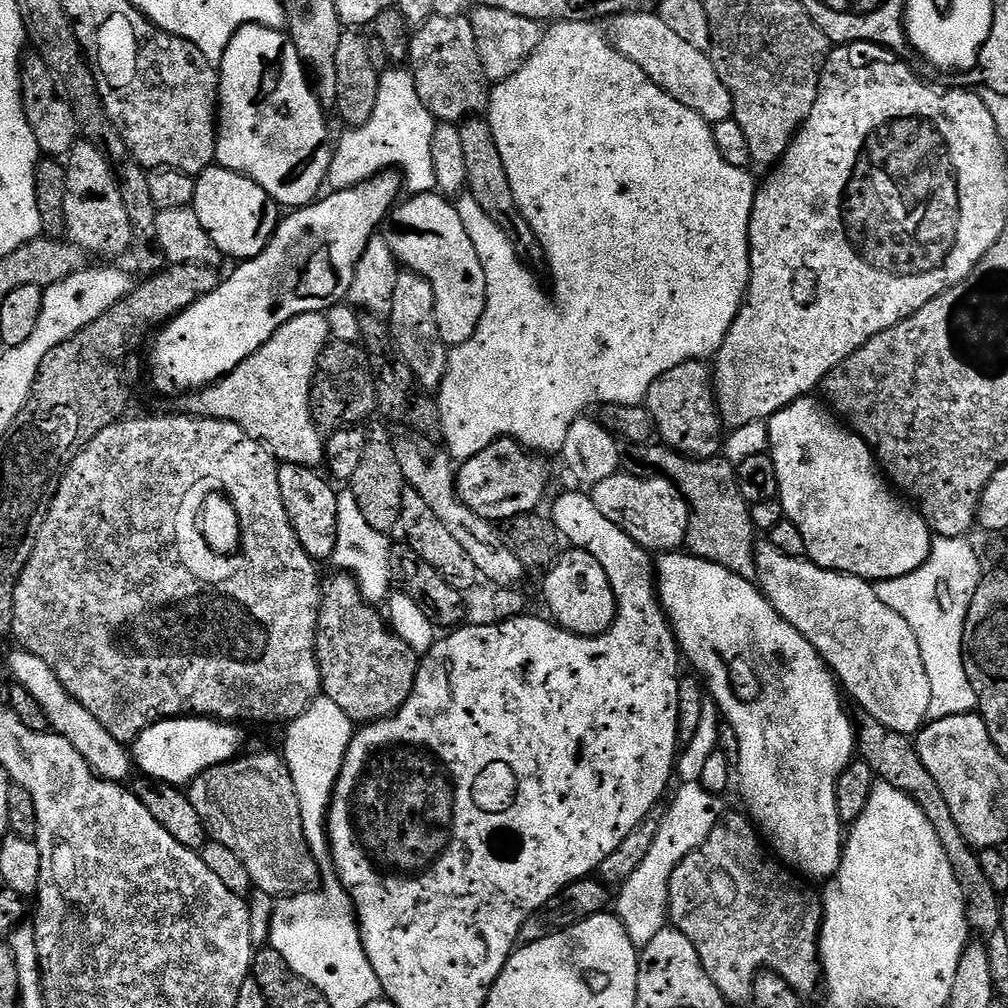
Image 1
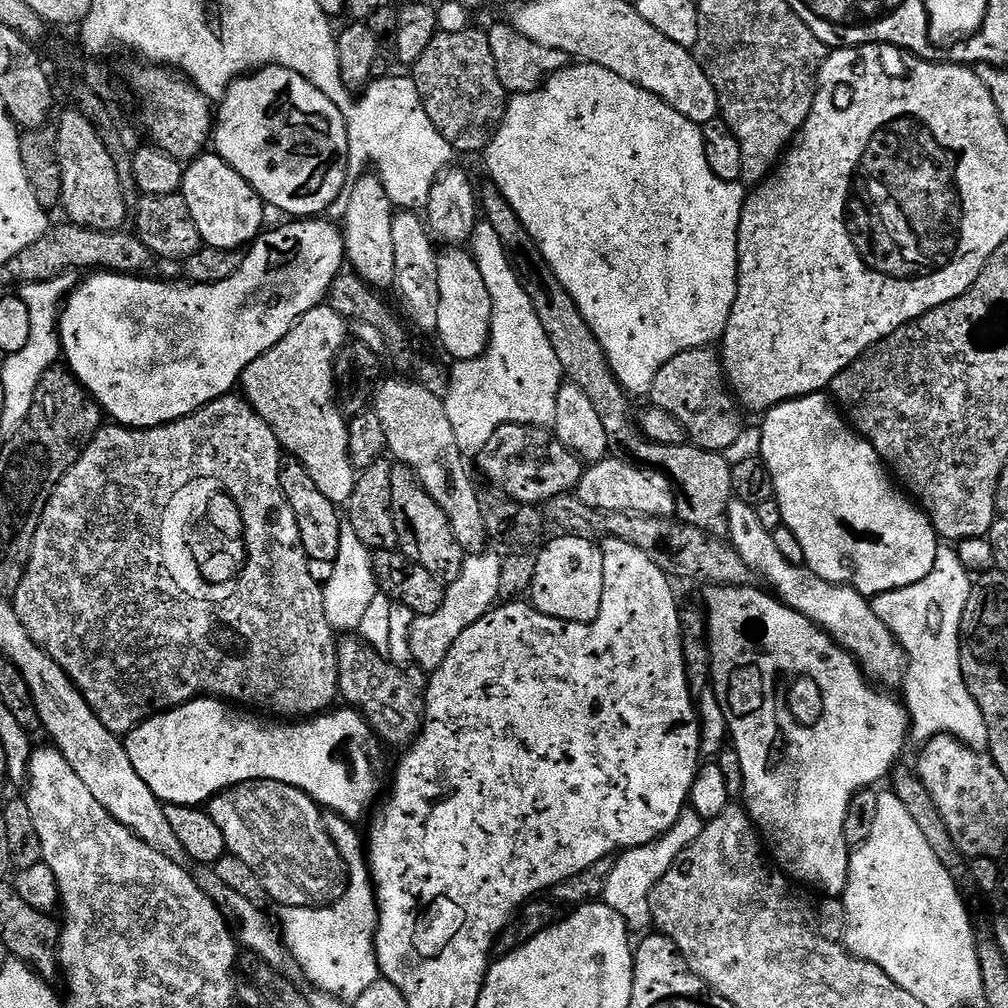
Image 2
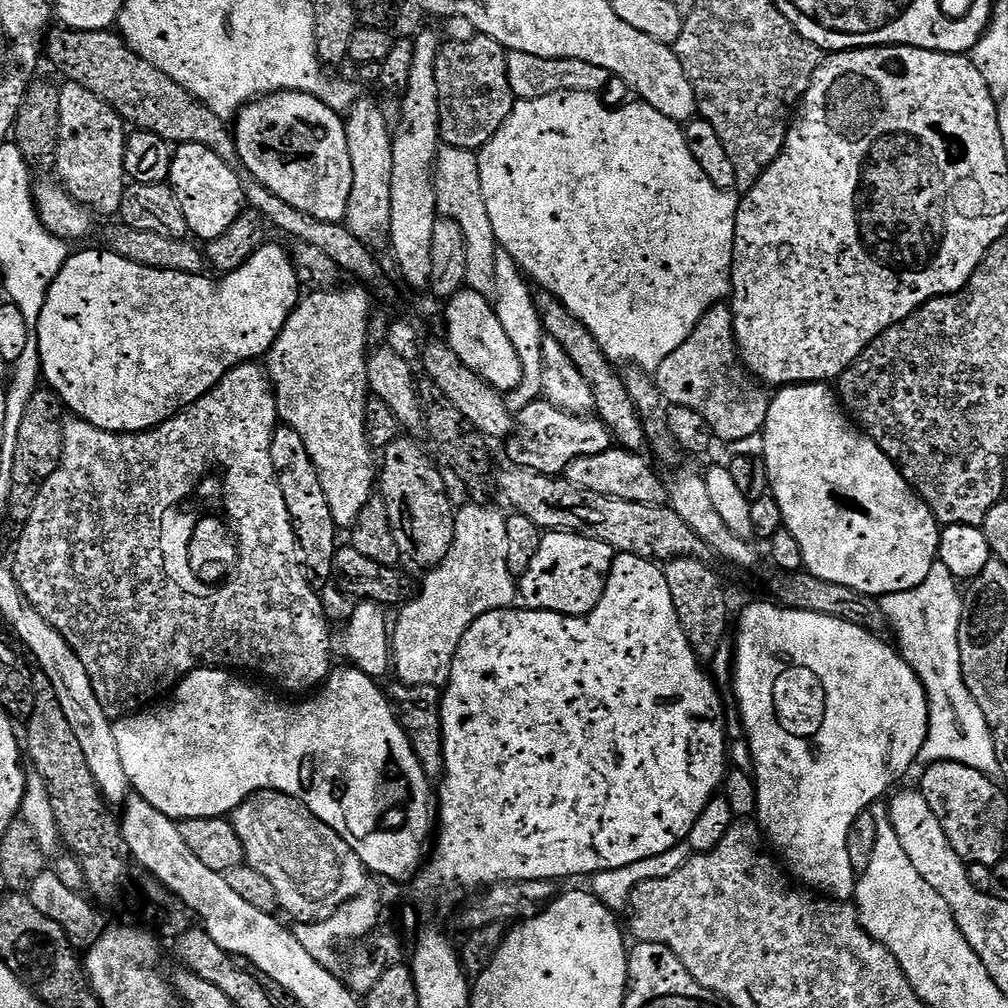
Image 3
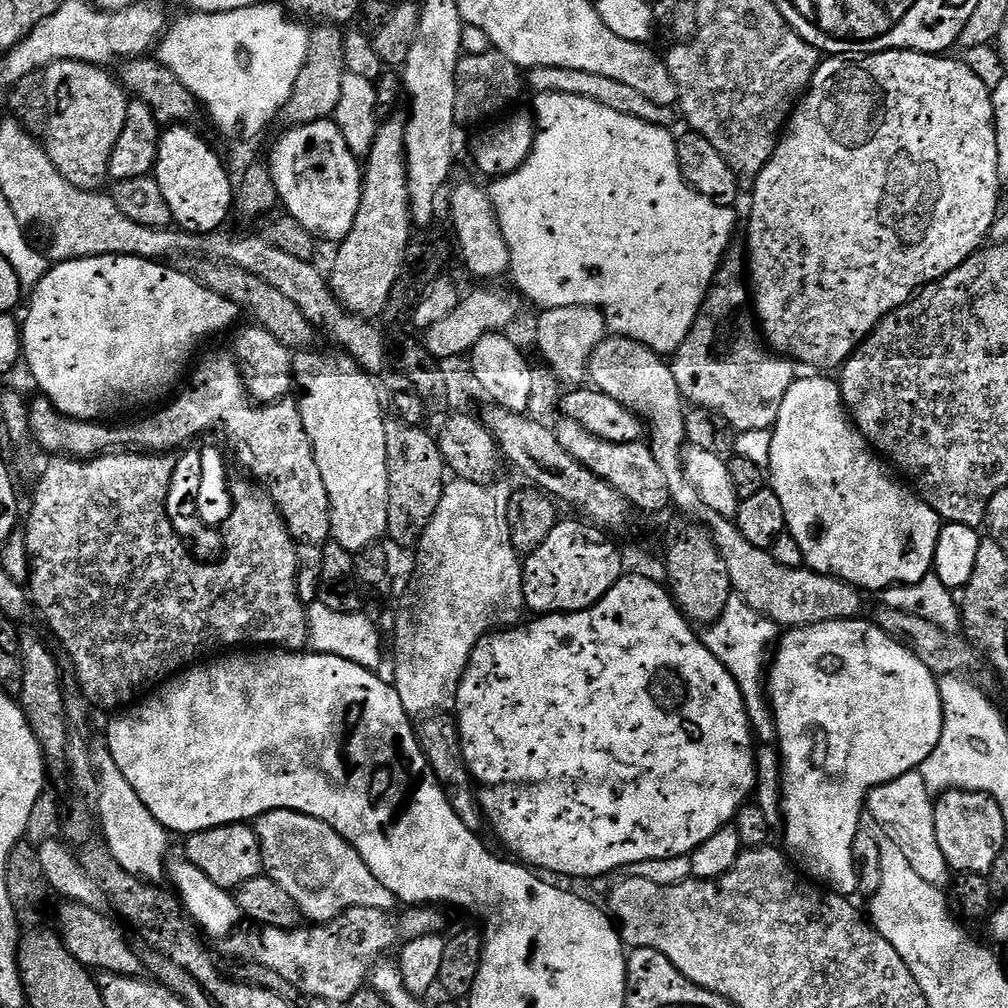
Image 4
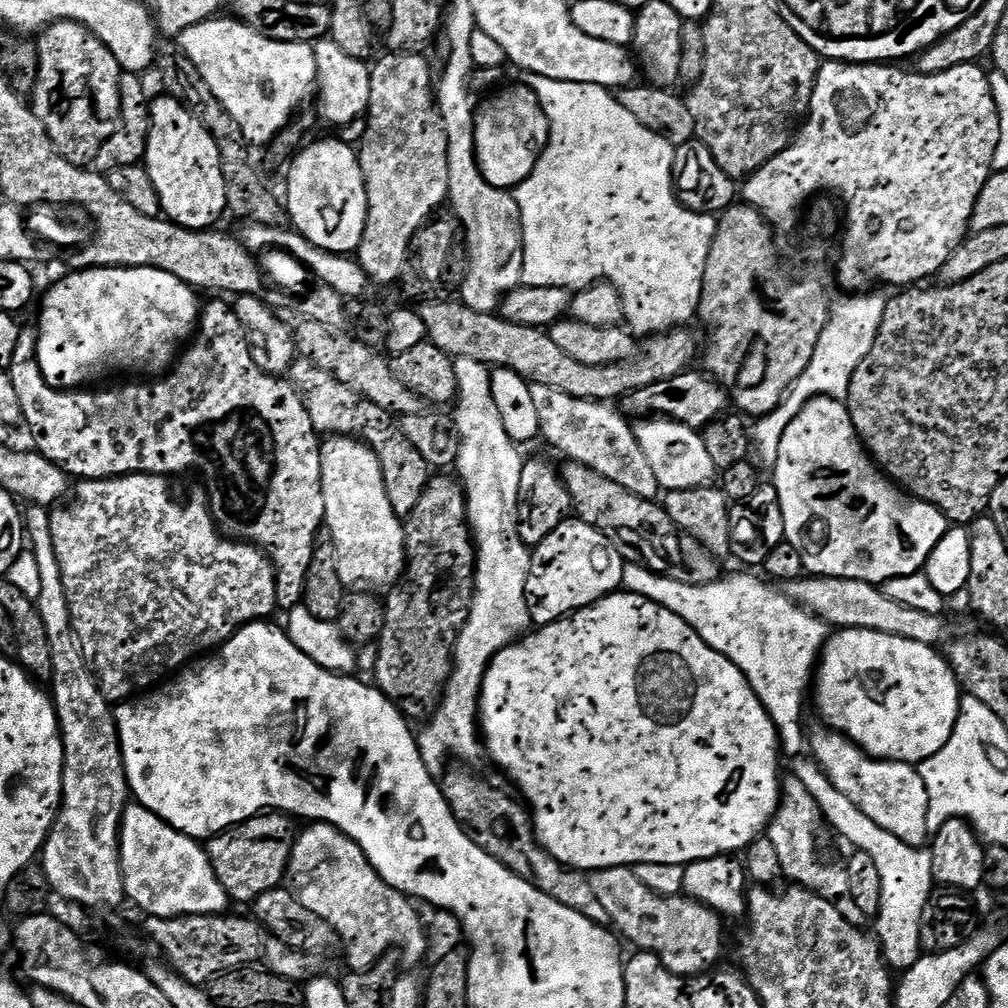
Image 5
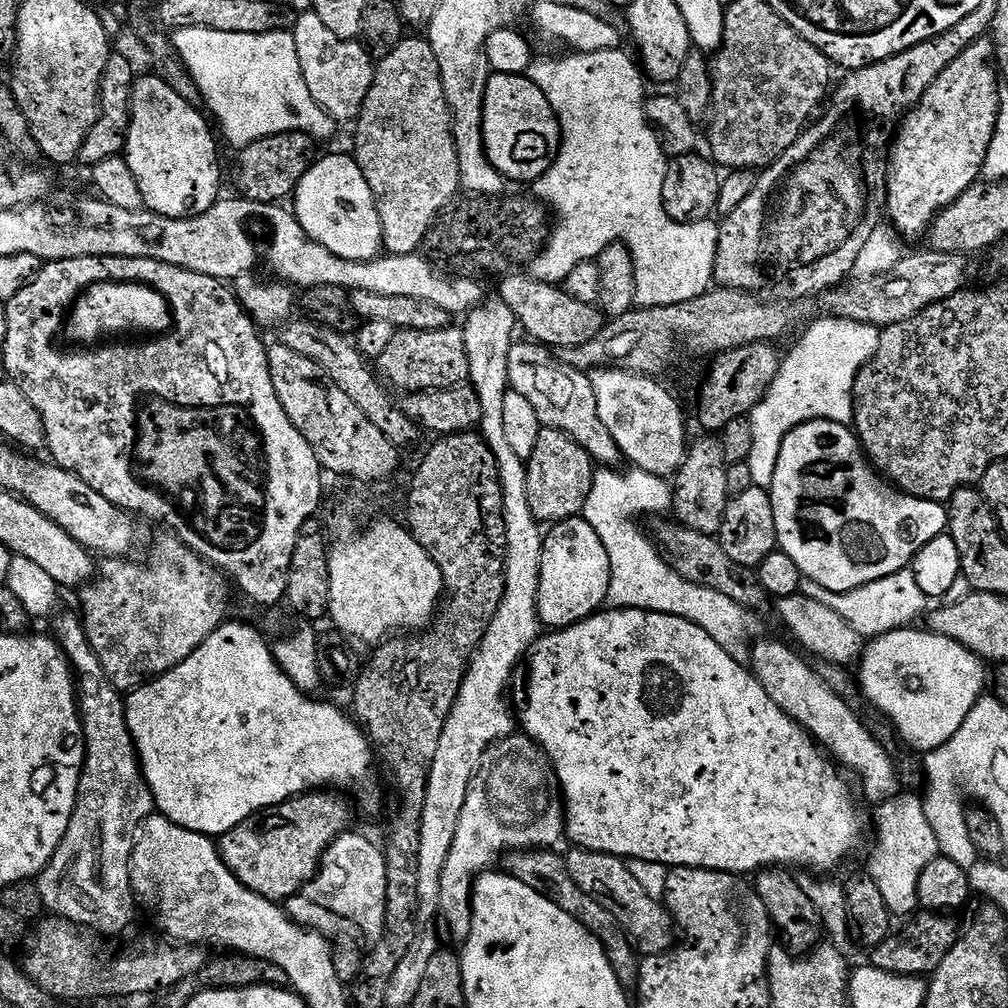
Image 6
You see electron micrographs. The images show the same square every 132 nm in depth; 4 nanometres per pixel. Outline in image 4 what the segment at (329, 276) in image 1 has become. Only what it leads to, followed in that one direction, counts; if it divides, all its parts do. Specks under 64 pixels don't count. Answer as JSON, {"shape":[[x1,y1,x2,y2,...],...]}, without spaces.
{"shape":[[91,256,81,260,61,260,49,267,37,288,31,289,32,301,28,304,28,317,23,317,22,320,23,363,26,368,28,364,37,386,40,387,39,391,47,396,51,404,55,404,60,415,68,416,72,420,100,422,105,419,103,416,108,416,111,412,124,412,127,408,144,408,147,404,157,403,156,405,159,405,165,399,165,397,163,398,164,392,170,391,180,379,182,379,181,381,185,379,186,373,193,363,192,355,199,350,200,343,235,326,236,319,242,316,239,306,214,294,214,290,202,286,187,271,179,272,178,269,167,268,166,265,167,263,164,262,144,260,141,256]]}

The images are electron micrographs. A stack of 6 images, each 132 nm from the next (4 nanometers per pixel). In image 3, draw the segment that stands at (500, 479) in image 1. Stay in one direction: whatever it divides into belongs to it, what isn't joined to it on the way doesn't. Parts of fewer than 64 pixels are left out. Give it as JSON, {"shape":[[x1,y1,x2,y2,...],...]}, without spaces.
{"shape":[[543,398,531,400,514,416,518,431,507,441,508,456,518,468,529,468,543,476,559,477,578,458,608,452,614,446,612,431,595,415,575,416]]}

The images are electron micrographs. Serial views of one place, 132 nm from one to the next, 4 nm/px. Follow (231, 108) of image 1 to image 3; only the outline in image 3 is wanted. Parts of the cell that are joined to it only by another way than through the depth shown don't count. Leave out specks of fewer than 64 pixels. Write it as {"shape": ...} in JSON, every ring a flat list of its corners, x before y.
{"shape":[[274,92,253,100,240,111,234,120,234,135,241,165,250,170,262,186,282,198,282,202,290,202,290,206,322,222,338,224,343,221,353,185,353,171,341,113,330,110,330,106,308,92]]}

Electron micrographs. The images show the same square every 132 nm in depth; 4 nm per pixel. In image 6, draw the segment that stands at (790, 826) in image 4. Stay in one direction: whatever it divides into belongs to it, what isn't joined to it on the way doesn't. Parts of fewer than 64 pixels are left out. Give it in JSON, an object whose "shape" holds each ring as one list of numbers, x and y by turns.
{"shape":[[916,626,894,628,869,644,858,660,858,687,863,699,868,699,920,754,950,742,958,734,958,726,966,722,966,714,985,695,985,661,966,646,927,630,919,632]]}

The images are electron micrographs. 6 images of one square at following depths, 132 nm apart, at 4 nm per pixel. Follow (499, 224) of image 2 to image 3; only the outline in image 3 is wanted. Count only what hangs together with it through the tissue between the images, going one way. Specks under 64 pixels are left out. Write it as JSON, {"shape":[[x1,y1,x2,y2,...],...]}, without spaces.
{"shape":[[540,290,535,293,534,299,545,333,558,341,566,354,570,354,570,362,578,366,578,372,592,387,595,415,612,431,613,441,626,452,643,453,643,448,649,447,648,435,644,432,644,423,641,422,638,410,630,398,625,379,616,373,617,365,609,360,607,354,598,346,588,327,578,318,574,318,574,314,570,314,570,310,566,310,566,306,562,306,562,302,554,294]]}

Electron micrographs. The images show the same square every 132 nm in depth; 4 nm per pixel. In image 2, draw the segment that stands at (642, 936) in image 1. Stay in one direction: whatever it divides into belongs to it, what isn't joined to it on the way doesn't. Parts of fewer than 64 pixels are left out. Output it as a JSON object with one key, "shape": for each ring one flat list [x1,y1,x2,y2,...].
{"shape":[[689,806,684,809,678,822,674,822,674,826,670,826,670,830,666,830,666,834,657,836,654,842,644,844,640,848,621,851,615,857,614,870,610,870,610,874,606,878,606,890,602,900,603,903,610,906,610,910,622,914,622,918,633,933,644,934,653,927,652,911,648,899,654,886,658,886,658,882,664,877,666,870,670,870,670,866,674,866,678,854,682,854,682,850,686,850,694,842,694,838,698,838,698,834,702,834,705,823,705,820]]}

